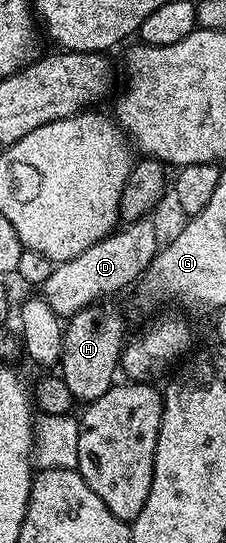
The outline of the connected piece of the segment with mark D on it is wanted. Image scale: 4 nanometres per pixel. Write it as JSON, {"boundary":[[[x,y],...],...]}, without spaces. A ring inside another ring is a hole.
{"boundary":[[[145,217],[133,223],[124,223],[102,241],[90,245],[90,249],[78,253],[78,257],[55,264],[42,288],[42,298],[50,309],[59,317],[71,317],[93,303],[116,297],[112,295],[130,286],[135,279],[137,282],[154,261],[158,250],[156,227],[152,221]]]}

